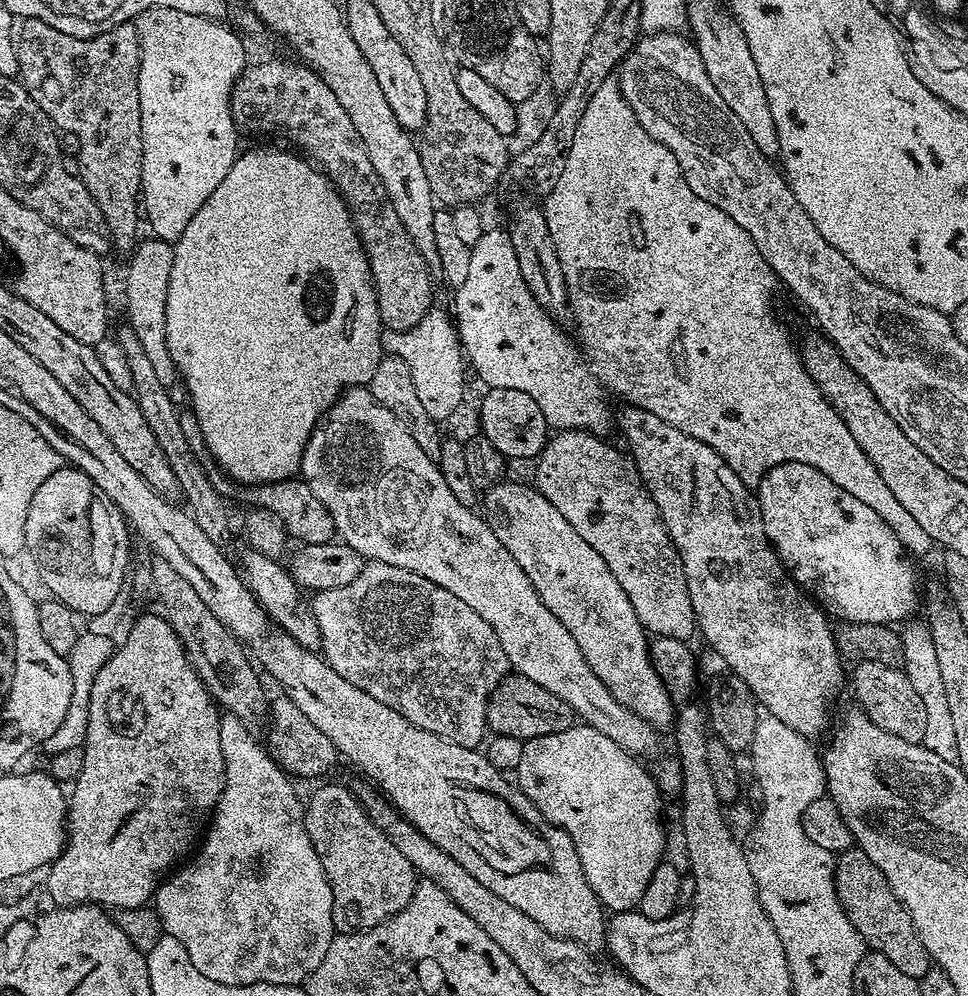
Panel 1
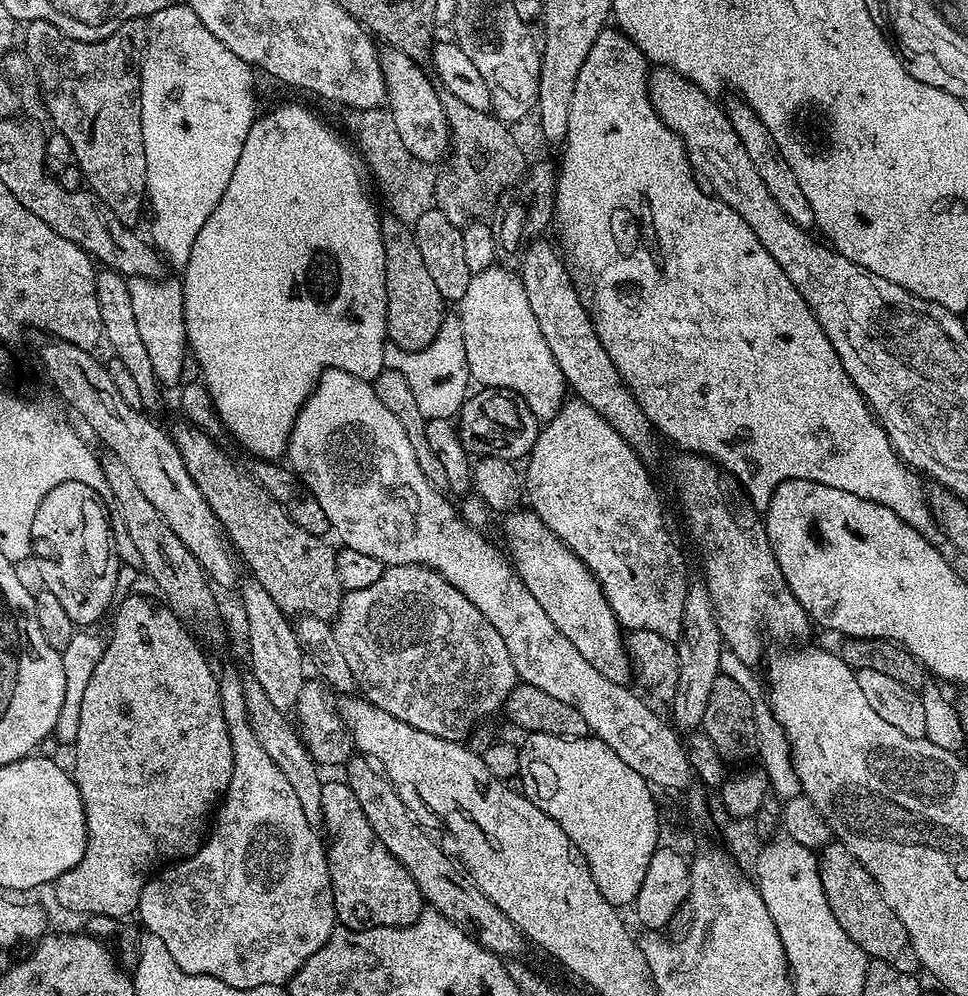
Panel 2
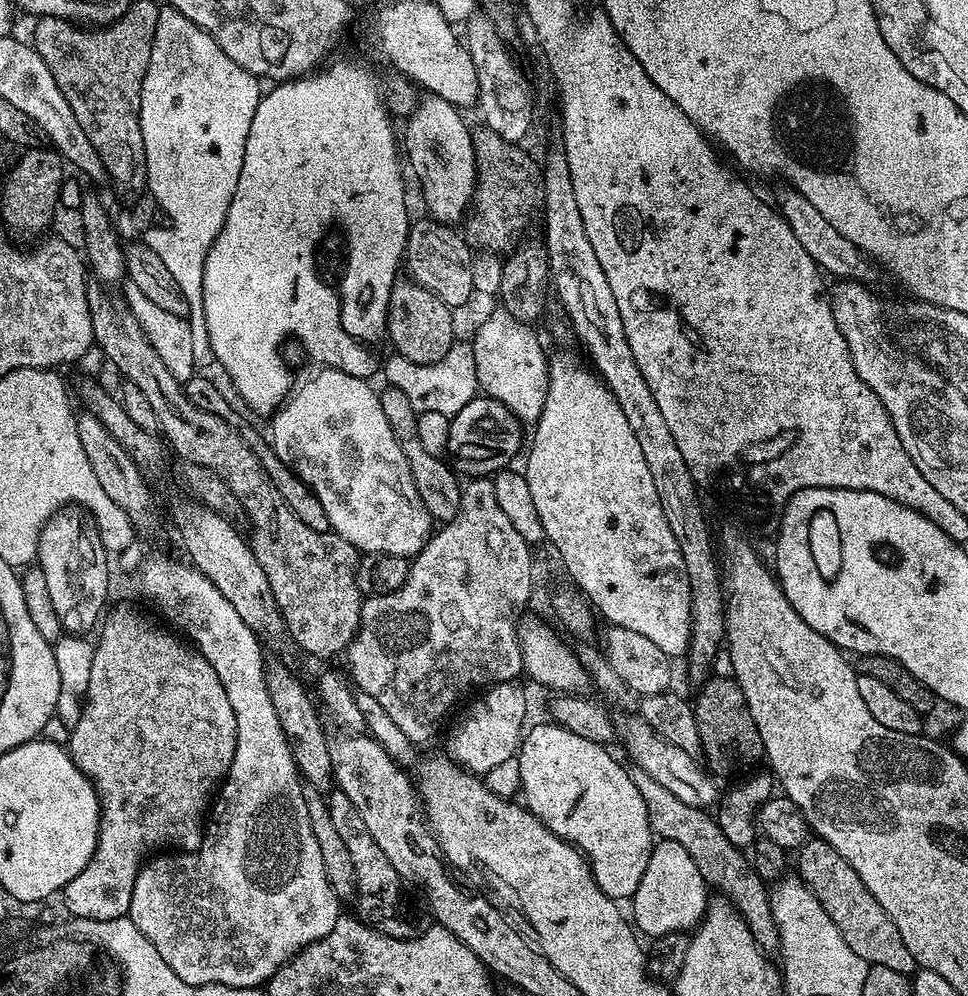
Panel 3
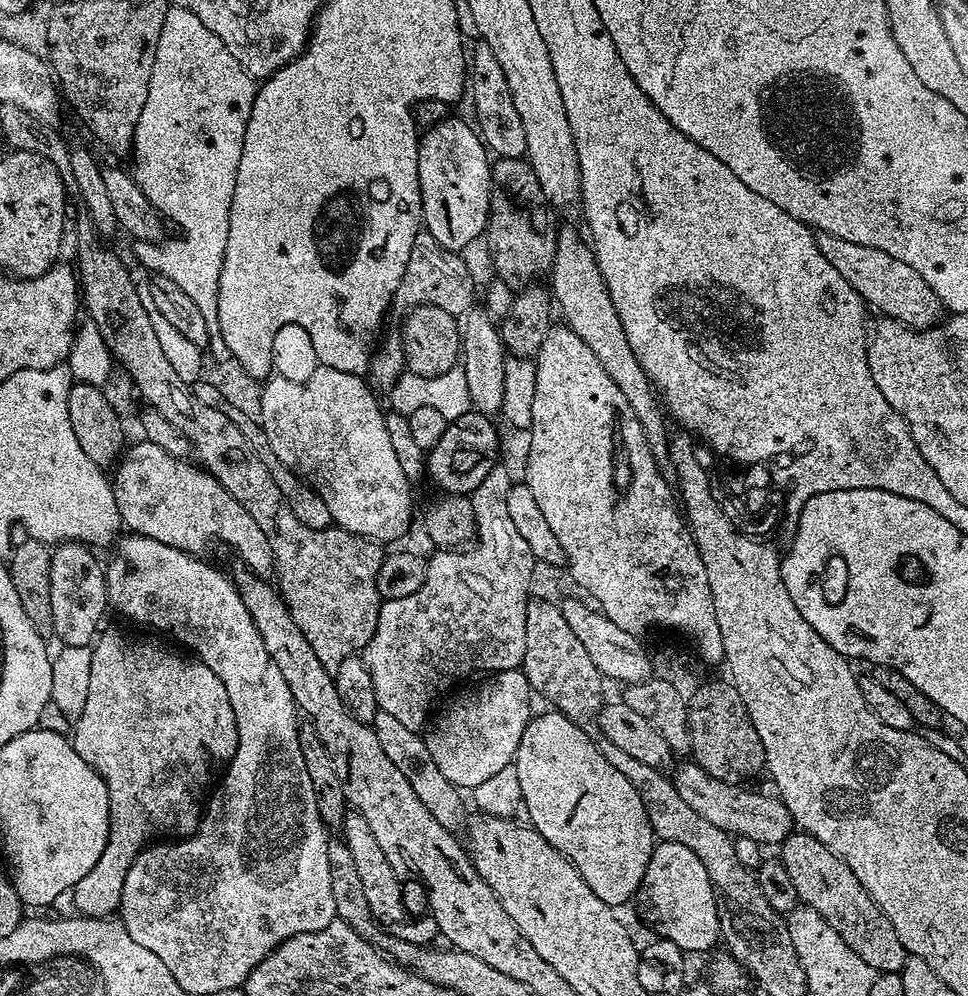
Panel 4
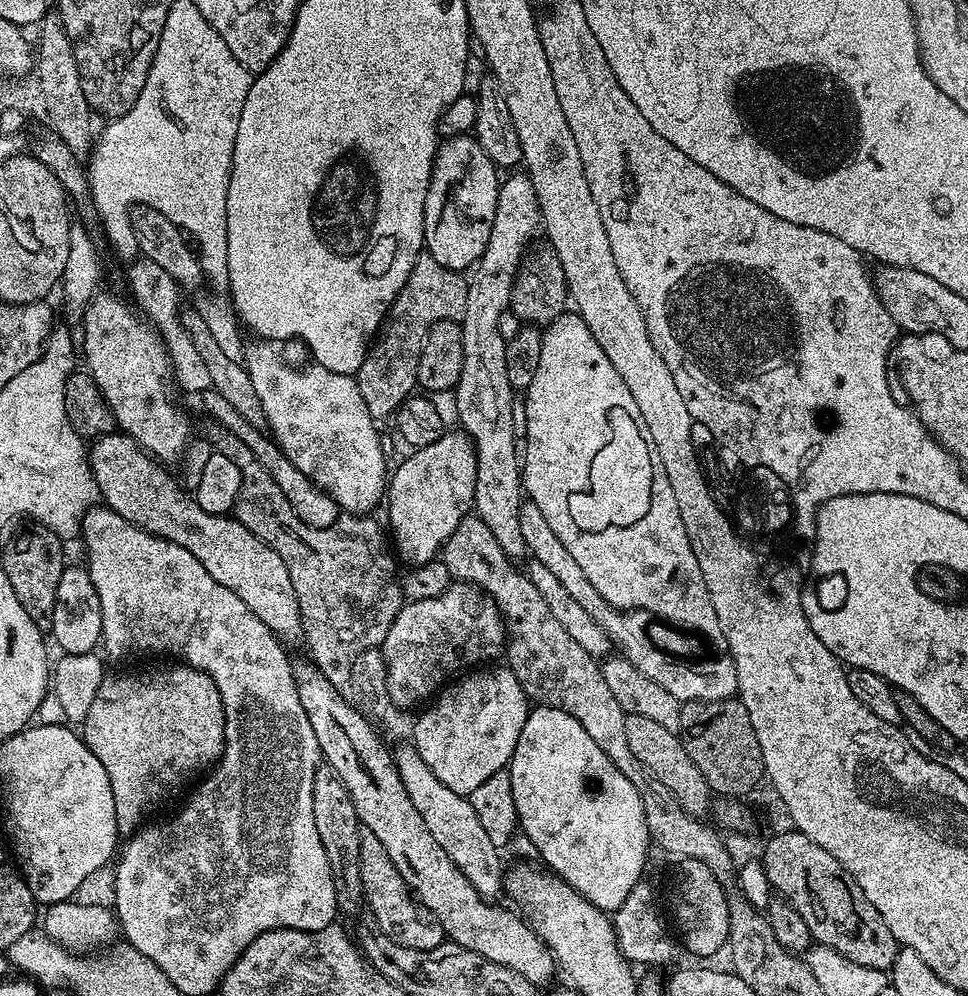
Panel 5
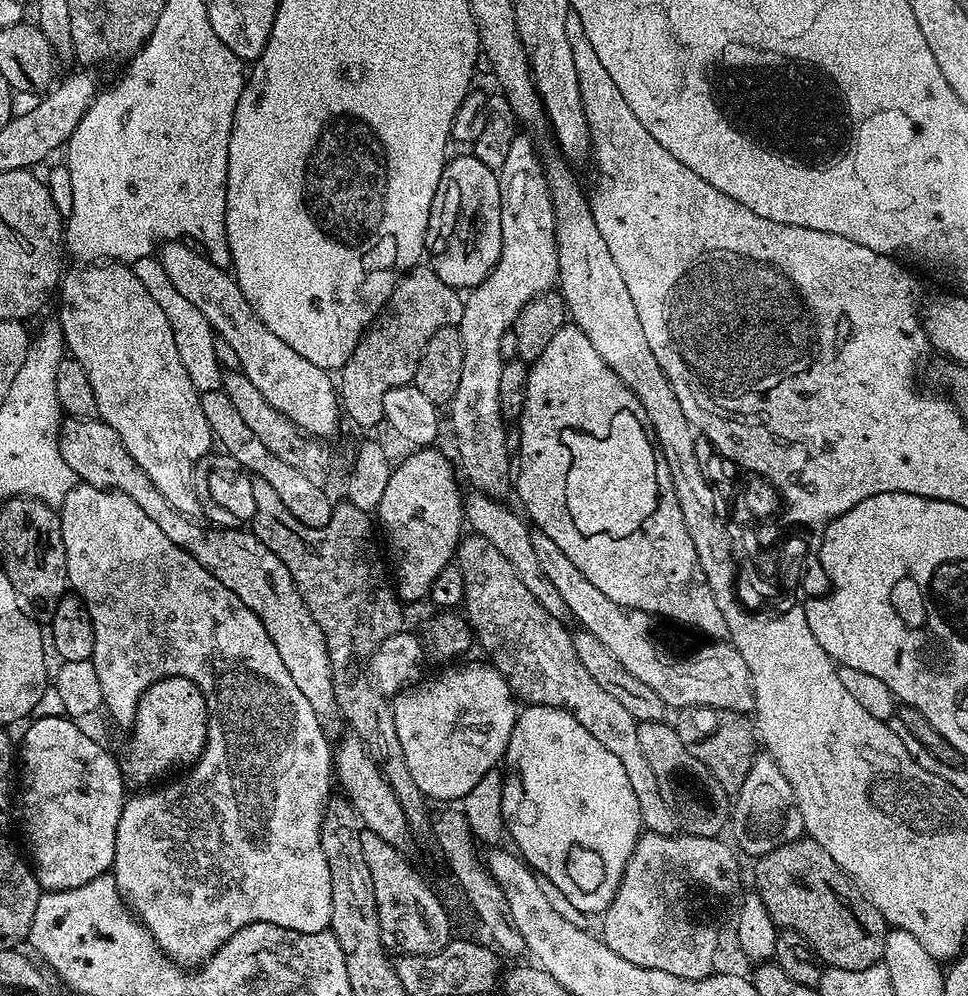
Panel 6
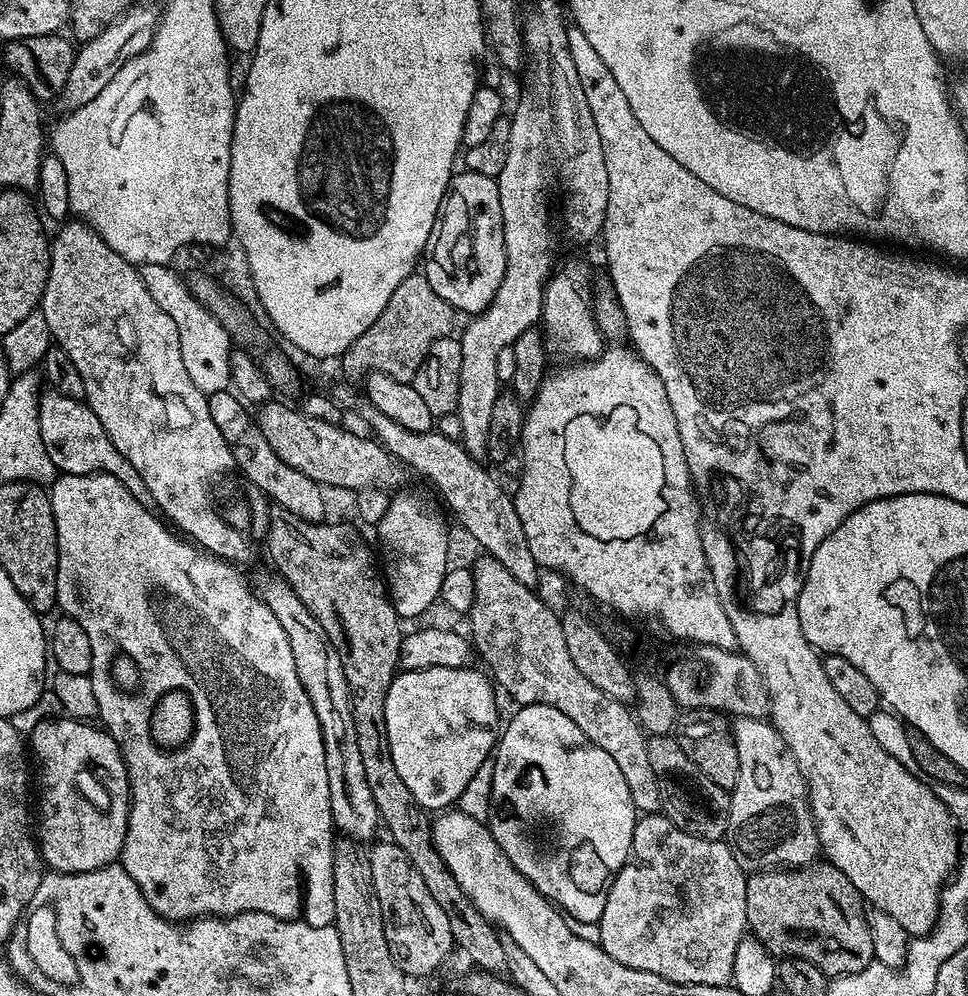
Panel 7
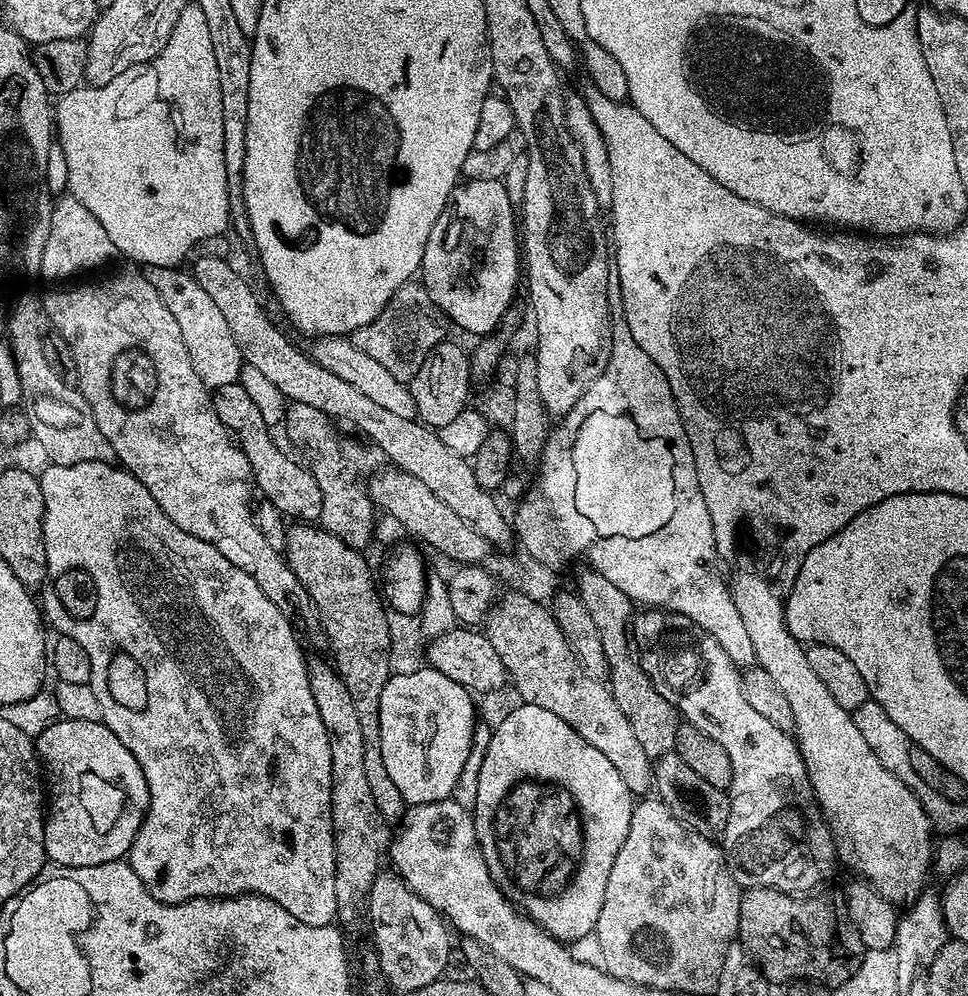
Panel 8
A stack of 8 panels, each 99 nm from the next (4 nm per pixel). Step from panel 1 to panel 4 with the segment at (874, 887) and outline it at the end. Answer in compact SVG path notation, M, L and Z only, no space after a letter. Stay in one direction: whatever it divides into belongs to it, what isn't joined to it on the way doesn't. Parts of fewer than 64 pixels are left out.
M803 830L793 831L779 845L778 859L790 874L791 885L797 892L799 903L812 908L819 916L826 918L830 926L870 966L877 974L882 972L903 972L908 961L908 951L902 946L902 938L894 934L894 926L890 926L890 918L882 914L882 910L872 901L868 891L854 878L850 866L842 862L818 838L814 838Z

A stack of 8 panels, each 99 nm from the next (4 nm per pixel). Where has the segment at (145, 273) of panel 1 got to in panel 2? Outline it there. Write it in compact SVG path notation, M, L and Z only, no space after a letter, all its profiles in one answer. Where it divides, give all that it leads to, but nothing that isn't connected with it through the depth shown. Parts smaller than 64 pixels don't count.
M133 276L128 280L128 289L130 303L134 306L134 319L138 322L142 343L146 345L146 354L150 354L154 374L165 389L175 389L185 379L184 355L187 357L190 349L184 322L184 294L181 285L177 281L175 284L172 280L164 279Z

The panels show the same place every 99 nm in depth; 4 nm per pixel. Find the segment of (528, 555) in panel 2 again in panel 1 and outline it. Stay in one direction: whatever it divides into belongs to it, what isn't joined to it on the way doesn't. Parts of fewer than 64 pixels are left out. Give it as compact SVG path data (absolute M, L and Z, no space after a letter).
M501 482L482 496L482 512L488 525L498 534L498 542L514 554L514 562L526 570L526 578L534 582L538 598L570 630L582 658L602 678L602 686L622 702L628 710L650 722L657 730L671 729L678 711L673 704L658 670L652 665L650 636L644 631L626 590L618 586L618 578L610 574L610 566L602 562L602 554L562 518L562 513L531 483Z

